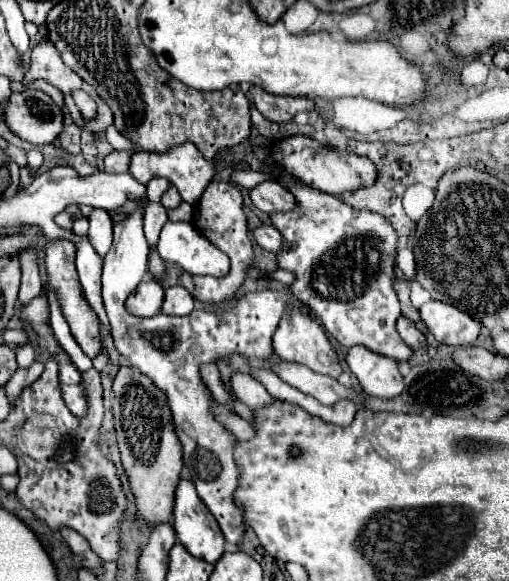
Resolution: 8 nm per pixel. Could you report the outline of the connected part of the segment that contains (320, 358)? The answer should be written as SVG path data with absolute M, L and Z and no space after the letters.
M287 311L283 315L283 319L273 335L273 349L279 355L279 359L307 365L315 373L323 373L323 375L329 375L333 379L337 379L343 373L343 367L339 363L339 355L335 353L329 337L321 329L321 325L313 317L301 315L299 311Z

